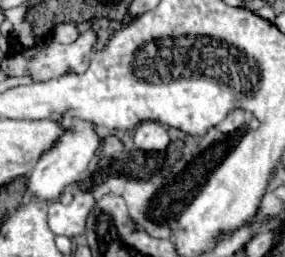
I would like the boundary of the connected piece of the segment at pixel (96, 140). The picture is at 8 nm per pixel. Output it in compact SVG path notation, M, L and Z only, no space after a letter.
M69 118L67 122L63 122L63 134L55 140L55 144L47 152L43 152L37 166L29 174L27 180L29 194L41 200L57 200L65 186L81 180L99 148L101 148L101 134L97 132L95 124L81 118Z

